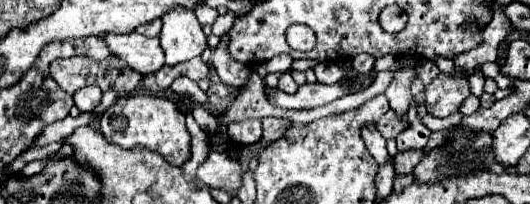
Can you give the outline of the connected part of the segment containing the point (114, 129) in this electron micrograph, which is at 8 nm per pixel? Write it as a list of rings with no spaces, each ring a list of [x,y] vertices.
[[[129,95],[119,97],[113,107],[109,107],[99,119],[99,131],[109,143],[117,143],[123,149],[145,147],[159,153],[171,165],[183,165],[191,157],[191,135],[185,127],[185,115],[177,111],[175,103],[151,97],[151,95]]]

